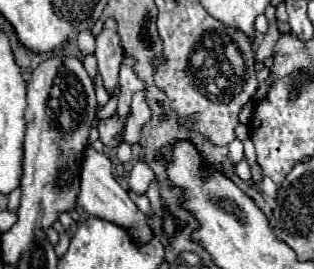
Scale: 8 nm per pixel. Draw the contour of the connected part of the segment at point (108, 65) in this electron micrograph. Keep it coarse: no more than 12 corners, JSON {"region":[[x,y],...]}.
{"region":[[105,20],[95,56],[107,92],[117,86],[123,48]]}

